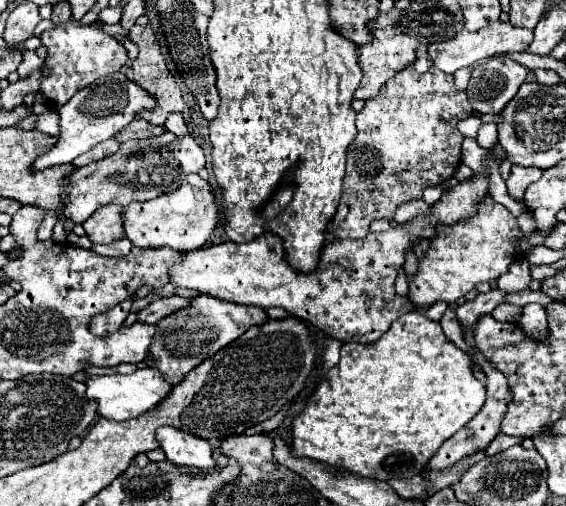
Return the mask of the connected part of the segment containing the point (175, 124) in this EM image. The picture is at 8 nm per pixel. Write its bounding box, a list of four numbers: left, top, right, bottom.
[166,113,188,137]

